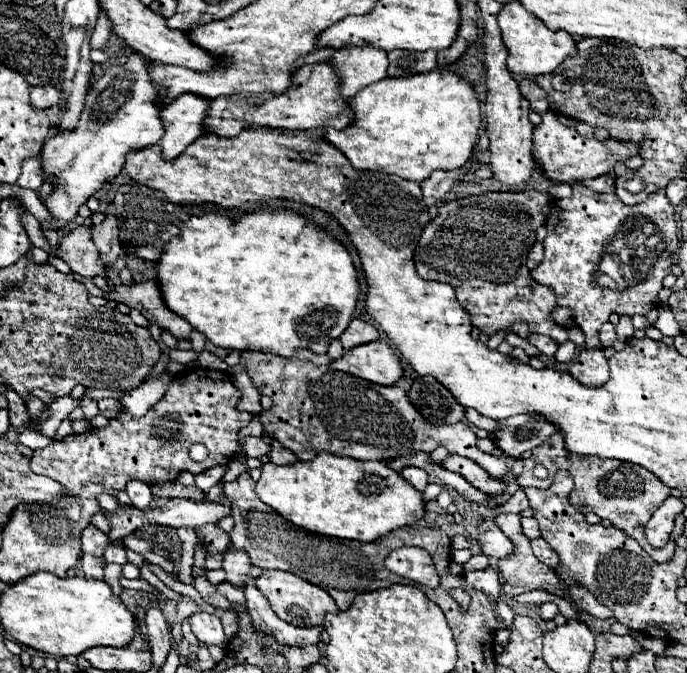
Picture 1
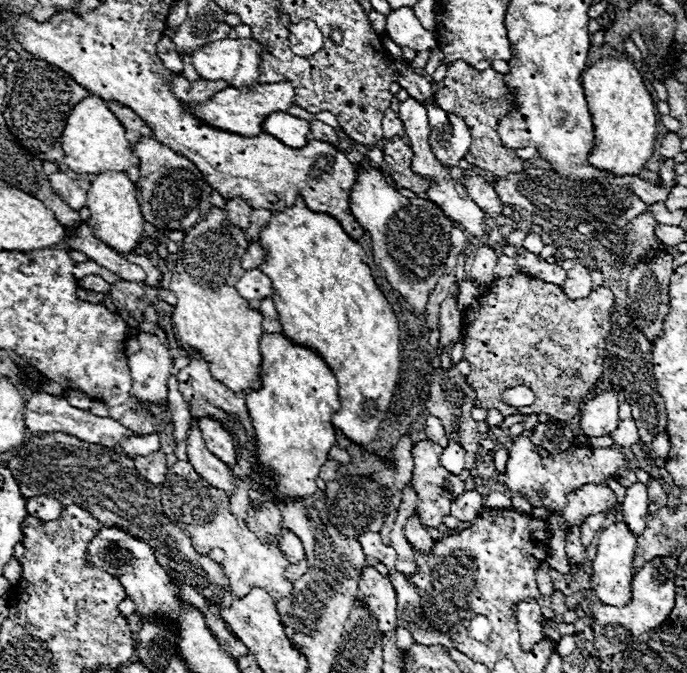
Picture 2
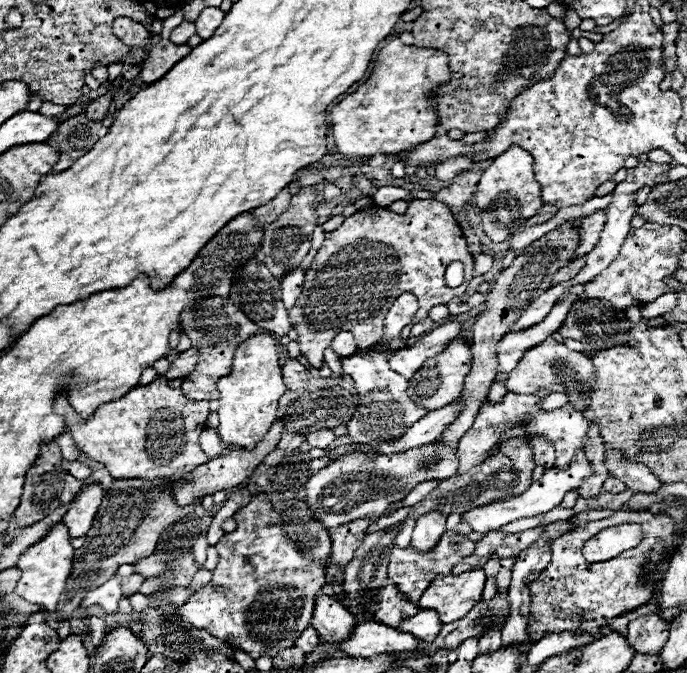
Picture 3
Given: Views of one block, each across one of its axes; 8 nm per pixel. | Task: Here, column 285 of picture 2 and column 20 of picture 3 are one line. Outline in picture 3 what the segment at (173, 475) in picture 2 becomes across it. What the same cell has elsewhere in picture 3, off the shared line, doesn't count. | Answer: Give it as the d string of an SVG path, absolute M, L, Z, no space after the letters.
M56 524L52 526L52 530L38 540L36 544L32 544L18 560L16 568L20 570L20 580L16 584L16 594L22 596L24 600L32 602L32 604L40 604L46 612L56 612L60 594L64 590L68 572L72 568L72 544L70 544L70 536L68 536L68 528L64 524Z

